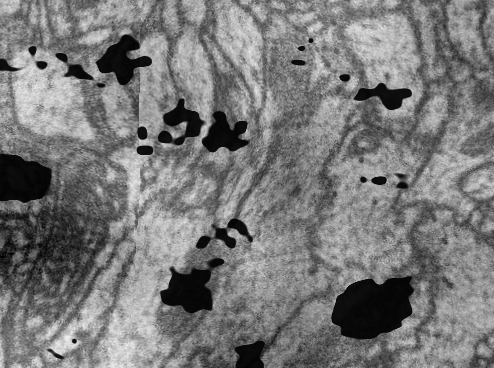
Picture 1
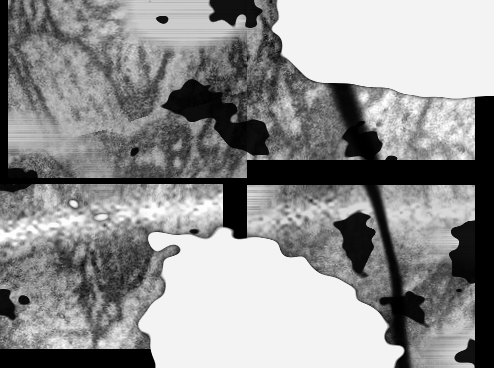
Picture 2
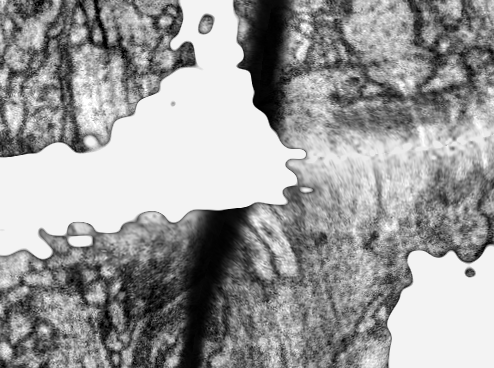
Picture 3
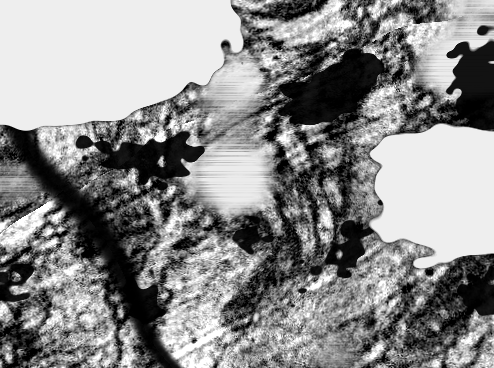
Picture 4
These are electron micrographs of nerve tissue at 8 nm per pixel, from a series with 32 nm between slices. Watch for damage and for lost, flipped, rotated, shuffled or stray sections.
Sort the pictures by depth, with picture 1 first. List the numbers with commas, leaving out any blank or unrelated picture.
1, 2, 4, 3

